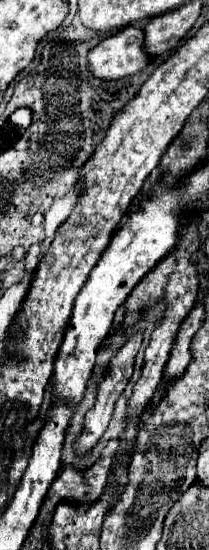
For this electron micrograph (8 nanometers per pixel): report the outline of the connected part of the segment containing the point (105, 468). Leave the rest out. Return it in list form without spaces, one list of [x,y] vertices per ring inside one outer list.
[[[109,440],[109,444],[103,448],[99,460],[95,460],[95,464],[91,464],[89,468],[77,470],[73,466],[65,466],[47,492],[47,498],[41,506],[39,520],[49,524],[49,518],[53,516],[55,506],[63,500],[91,504],[95,498],[99,498],[107,484],[107,476],[109,476],[117,450],[119,450],[119,440]]]

